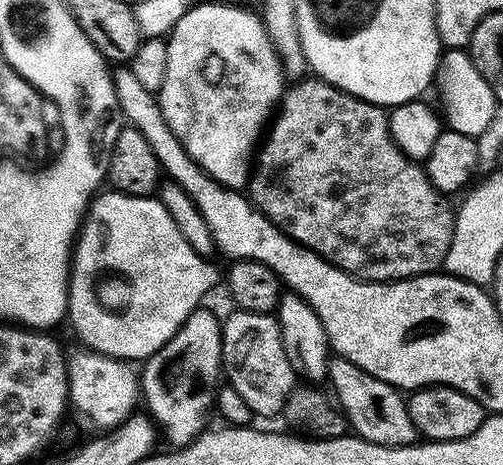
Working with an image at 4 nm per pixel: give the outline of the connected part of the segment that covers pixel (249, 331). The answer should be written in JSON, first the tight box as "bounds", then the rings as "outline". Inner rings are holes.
{"bounds":[222,309,297,418],"outline":[[[236,309],[226,319],[222,319],[223,328],[223,364],[222,373],[226,381],[237,388],[238,394],[249,404],[252,415],[263,418],[271,418],[282,415],[285,408],[286,398],[297,385],[297,375],[294,368],[289,364],[289,356],[285,356],[285,344],[281,340],[281,328],[279,319],[275,314],[258,314],[248,310]]]}

